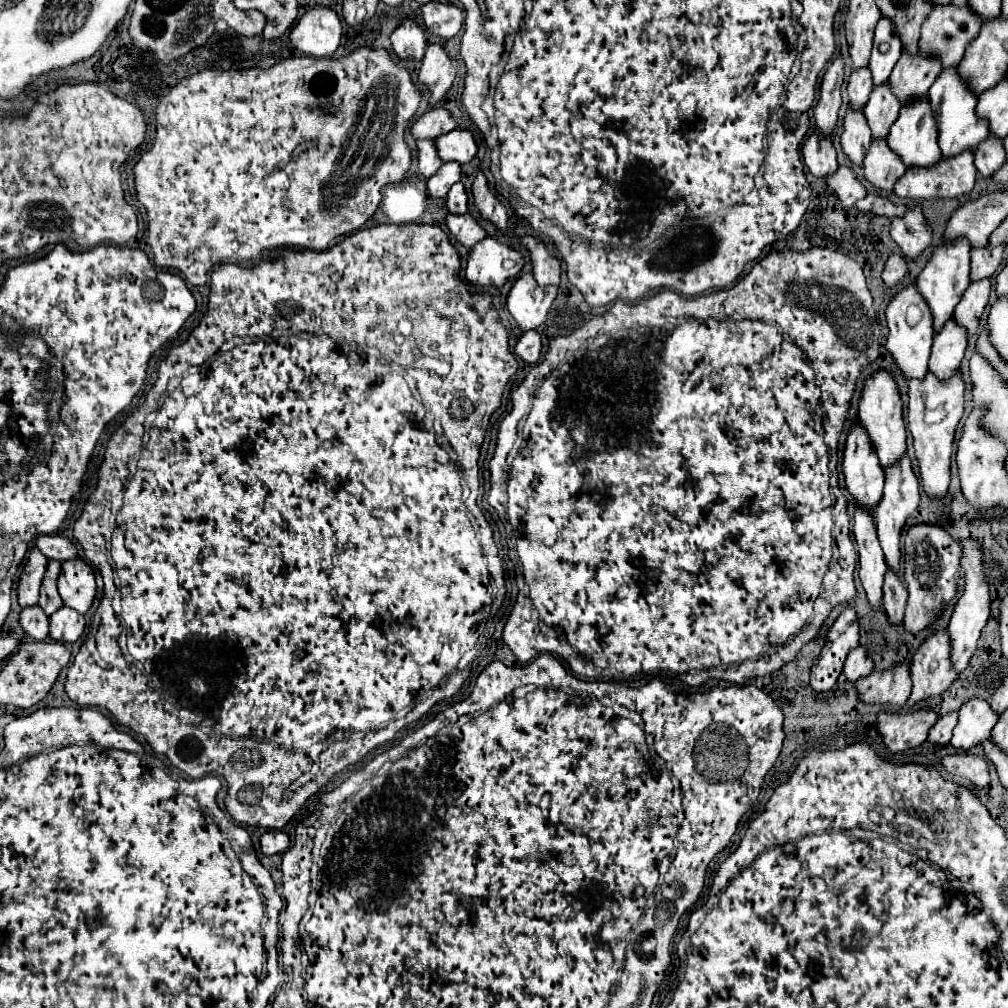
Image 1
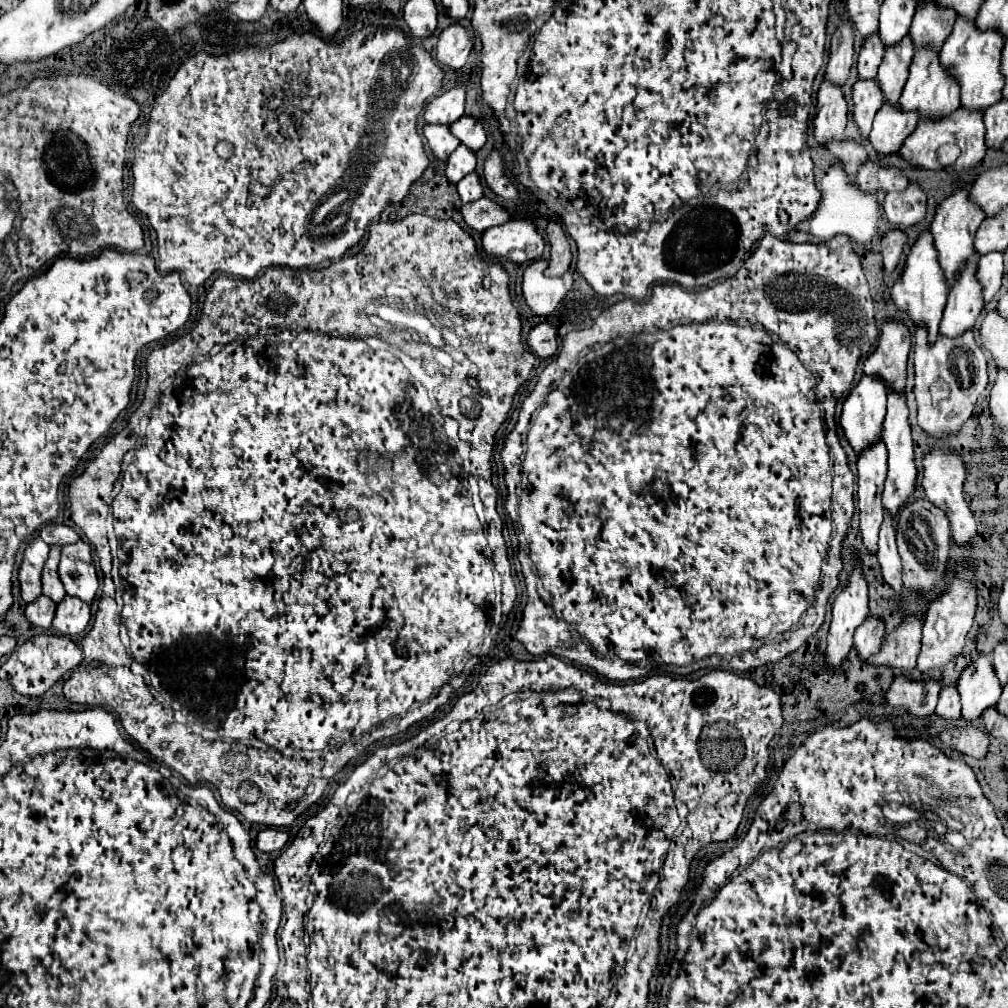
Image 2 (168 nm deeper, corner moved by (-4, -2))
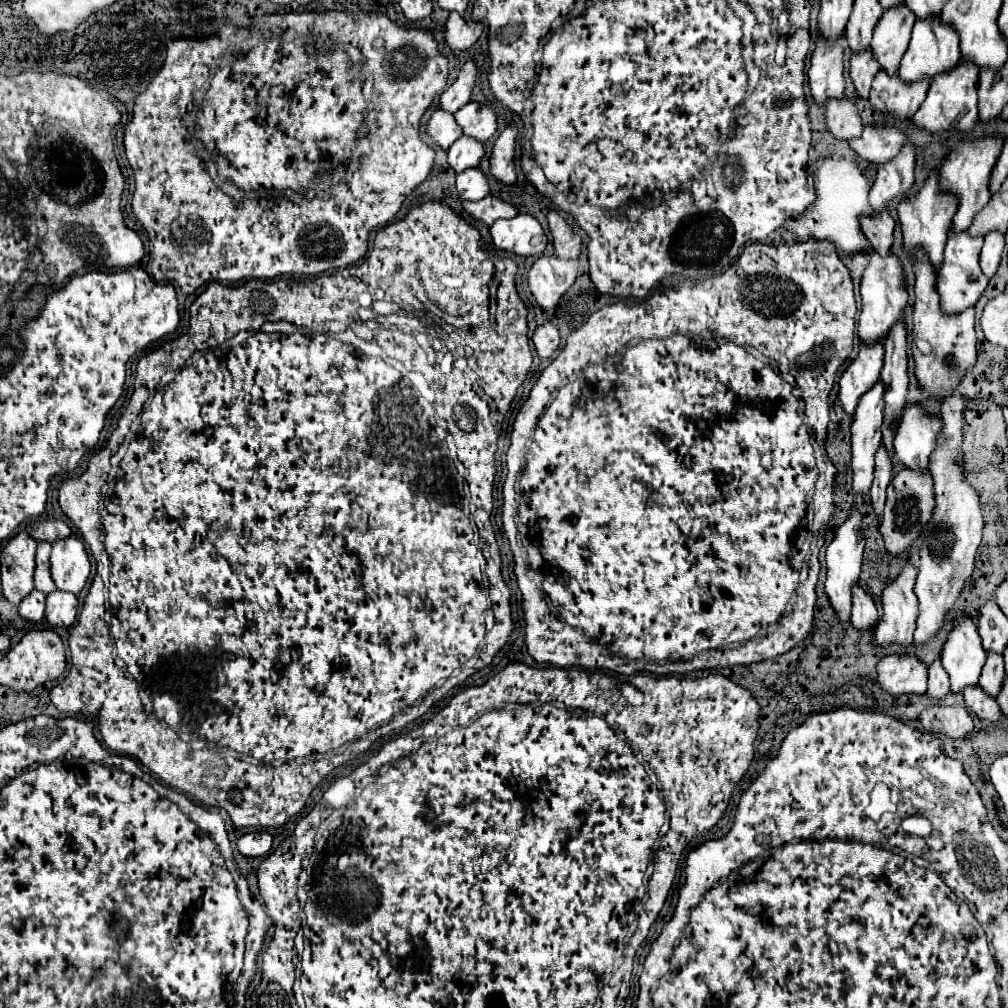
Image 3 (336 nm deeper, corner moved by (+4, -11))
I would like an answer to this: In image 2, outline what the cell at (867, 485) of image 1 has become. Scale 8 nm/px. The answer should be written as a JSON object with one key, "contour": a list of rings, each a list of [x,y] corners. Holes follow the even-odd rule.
{"contour":[[[863,373],[843,401],[841,427],[855,453],[861,453],[867,445],[879,439],[885,419],[885,399],[885,381],[879,375]]]}

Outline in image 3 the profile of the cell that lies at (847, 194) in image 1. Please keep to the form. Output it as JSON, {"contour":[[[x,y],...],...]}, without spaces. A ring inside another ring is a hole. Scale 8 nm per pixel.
{"contour":[[[843,98],[839,104],[827,104],[825,108],[825,126],[827,132],[837,140],[853,140],[861,136],[863,124],[857,114],[857,108],[851,100]]]}

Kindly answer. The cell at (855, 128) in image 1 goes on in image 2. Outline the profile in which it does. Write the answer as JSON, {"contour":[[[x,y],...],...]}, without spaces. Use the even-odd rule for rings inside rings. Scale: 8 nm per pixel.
{"contour":[[[857,79],[853,85],[853,117],[863,137],[869,137],[873,115],[883,103],[881,89],[877,87],[877,79]]]}

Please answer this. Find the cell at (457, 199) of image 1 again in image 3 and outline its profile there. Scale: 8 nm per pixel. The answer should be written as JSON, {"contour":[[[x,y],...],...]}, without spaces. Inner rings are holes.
{"contour":[[[469,168],[457,174],[457,192],[463,202],[485,198],[489,194],[489,186],[483,172],[479,168]]]}

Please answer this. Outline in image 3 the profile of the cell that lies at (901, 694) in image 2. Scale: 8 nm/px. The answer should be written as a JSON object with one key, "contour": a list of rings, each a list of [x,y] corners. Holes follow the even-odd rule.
{"contour":[[[885,656],[877,664],[879,684],[891,696],[927,692],[927,668],[915,656]]]}

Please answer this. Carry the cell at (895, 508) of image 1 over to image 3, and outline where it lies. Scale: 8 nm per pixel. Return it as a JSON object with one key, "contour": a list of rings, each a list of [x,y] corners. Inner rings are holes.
{"contour":[[[901,320],[897,328],[885,340],[885,364],[881,370],[881,382],[885,386],[885,410],[883,410],[883,446],[893,458],[893,438],[897,434],[897,426],[901,422],[901,414],[907,406],[905,396],[909,388],[907,376],[907,330]]]}

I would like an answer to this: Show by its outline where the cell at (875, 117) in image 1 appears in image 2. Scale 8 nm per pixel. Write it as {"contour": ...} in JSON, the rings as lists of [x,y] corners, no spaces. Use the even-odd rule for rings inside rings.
{"contour":[[[905,35],[901,43],[885,47],[885,59],[881,61],[877,81],[887,101],[891,103],[899,101],[903,85],[909,75],[911,59],[913,59],[913,43],[909,43],[909,35]]]}

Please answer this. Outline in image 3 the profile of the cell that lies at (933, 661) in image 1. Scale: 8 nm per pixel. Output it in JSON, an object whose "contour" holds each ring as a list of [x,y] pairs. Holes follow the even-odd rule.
{"contour":[[[959,396],[943,400],[941,412],[943,412],[941,436],[945,436],[945,440],[941,440],[943,444],[941,452],[933,456],[933,472],[931,472],[935,482],[935,514],[921,534],[919,574],[915,582],[915,594],[919,598],[919,620],[913,642],[915,648],[925,646],[939,634],[943,624],[953,622],[957,618],[957,600],[963,592],[965,582],[973,576],[975,554],[981,544],[981,530],[983,530],[979,496],[967,484],[961,464],[957,464],[965,424],[963,400]]]}

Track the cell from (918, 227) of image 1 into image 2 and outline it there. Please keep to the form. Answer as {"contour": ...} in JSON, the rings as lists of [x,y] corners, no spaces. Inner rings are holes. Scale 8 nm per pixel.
{"contour":[[[909,183],[905,191],[887,193],[883,209],[895,227],[911,227],[925,217],[925,193],[917,183]]]}

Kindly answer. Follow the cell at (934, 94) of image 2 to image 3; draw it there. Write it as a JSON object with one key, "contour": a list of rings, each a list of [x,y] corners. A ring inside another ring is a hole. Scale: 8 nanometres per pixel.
{"contour":[[[917,20],[913,26],[909,48],[901,60],[899,78],[907,84],[921,82],[921,80],[933,82],[937,74],[955,70],[959,64],[957,60],[959,60],[959,48],[957,48],[957,34],[953,34],[953,28],[945,28],[941,20],[937,20],[937,24],[929,24],[929,20]]]}

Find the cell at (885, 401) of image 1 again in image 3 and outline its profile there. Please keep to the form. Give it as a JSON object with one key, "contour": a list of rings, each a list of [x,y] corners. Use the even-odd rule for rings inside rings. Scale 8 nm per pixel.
{"contour":[[[875,252],[871,254],[871,262],[867,266],[867,270],[863,272],[863,280],[861,280],[861,298],[863,298],[863,310],[859,314],[859,340],[865,346],[873,346],[873,344],[883,344],[891,332],[891,328],[901,320],[903,310],[907,306],[907,292],[905,292],[905,284],[903,284],[903,270],[899,260],[889,254],[887,258],[875,256]]]}

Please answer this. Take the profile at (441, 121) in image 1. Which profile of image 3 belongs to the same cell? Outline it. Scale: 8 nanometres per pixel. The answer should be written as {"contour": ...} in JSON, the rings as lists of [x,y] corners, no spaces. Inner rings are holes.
{"contour":[[[467,62],[461,68],[459,78],[441,94],[439,108],[449,112],[449,114],[455,114],[459,108],[463,108],[471,100],[471,90],[473,90],[473,84],[475,84],[475,74],[477,74],[475,64]]]}

